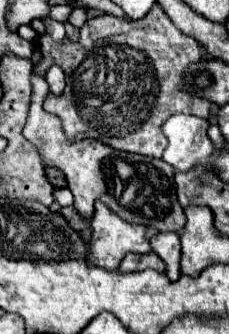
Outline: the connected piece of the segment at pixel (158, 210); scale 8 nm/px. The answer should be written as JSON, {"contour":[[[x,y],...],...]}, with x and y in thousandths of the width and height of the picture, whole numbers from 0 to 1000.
{"contour":[[[140,213],[140,296],[105,410],[166,446],[201,494],[245,500],[288,524],[297,566],[323,584],[323,626],[341,632],[341,644],[358,656],[393,656],[410,644],[410,602],[437,596],[472,626],[489,626],[507,644],[524,644],[576,674],[664,680],[699,698],[777,698],[812,668],[812,644],[769,596],[760,506],[707,476],[507,452],[419,416],[306,428],[271,392],[262,356],[183,326],[201,284],[210,266],[192,237]]]}

